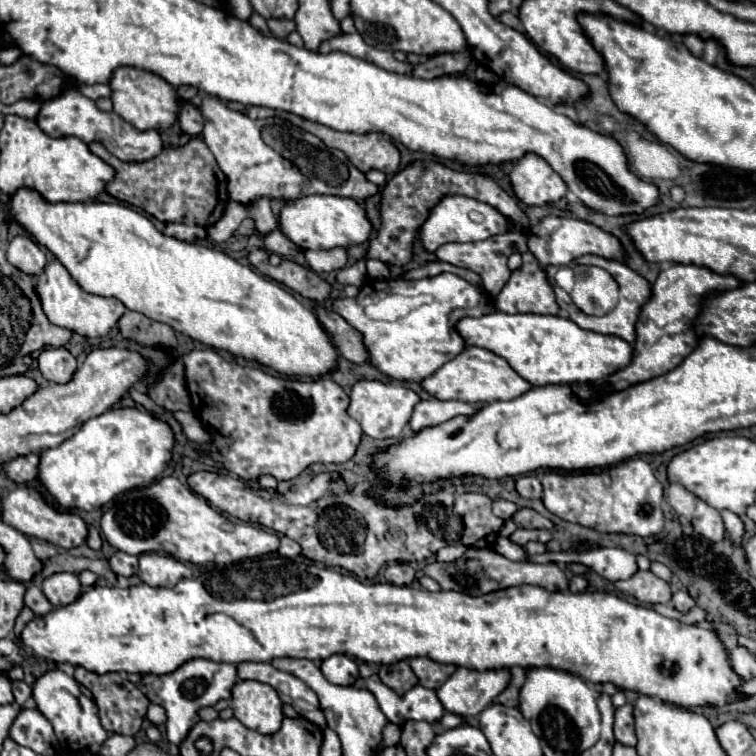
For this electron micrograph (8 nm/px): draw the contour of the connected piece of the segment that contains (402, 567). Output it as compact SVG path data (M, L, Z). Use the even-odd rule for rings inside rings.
M388 563L384 577L394 585L410 585L414 581L414 569L408 563Z

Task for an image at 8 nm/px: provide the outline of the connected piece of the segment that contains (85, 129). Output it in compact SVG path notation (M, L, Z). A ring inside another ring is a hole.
M76 87L66 89L60 97L54 97L54 101L44 101L36 117L36 123L50 137L70 137L72 135L72 137L82 139L84 143L98 141L120 161L148 161L150 157L156 157L162 151L162 139L156 131L136 133L128 121L118 117L114 111L110 113L100 111L96 103L84 97Z

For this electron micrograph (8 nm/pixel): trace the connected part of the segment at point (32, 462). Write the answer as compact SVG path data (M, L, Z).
M36 453L26 455L26 457L18 457L18 459L8 461L4 465L4 473L14 483L30 483L38 477L38 463L40 463L40 457Z

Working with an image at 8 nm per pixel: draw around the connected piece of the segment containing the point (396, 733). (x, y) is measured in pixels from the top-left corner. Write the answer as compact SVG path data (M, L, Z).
M388 723L384 729L382 745L396 745L396 743L400 743L400 727L394 723Z

